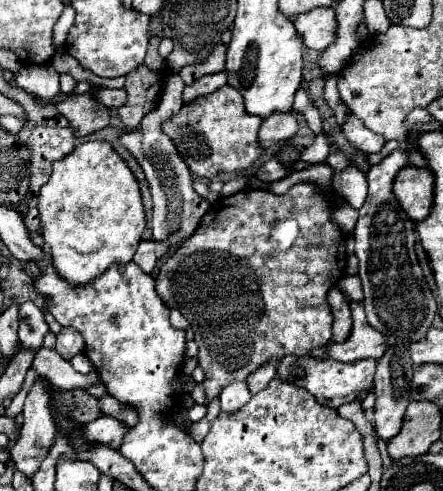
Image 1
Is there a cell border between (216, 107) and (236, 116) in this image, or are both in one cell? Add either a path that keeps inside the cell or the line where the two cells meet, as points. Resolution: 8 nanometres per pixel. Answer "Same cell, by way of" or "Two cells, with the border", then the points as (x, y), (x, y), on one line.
Same cell, by way of (226, 115)

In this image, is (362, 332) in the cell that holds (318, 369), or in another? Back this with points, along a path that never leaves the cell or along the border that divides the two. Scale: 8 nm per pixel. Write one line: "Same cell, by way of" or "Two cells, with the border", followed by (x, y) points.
Two cells, with the border (308, 355), (312, 357), (312, 359), (333, 359), (338, 360), (340, 363), (351, 363), (359, 360), (368, 359), (373, 359), (374, 361), (376, 361)

